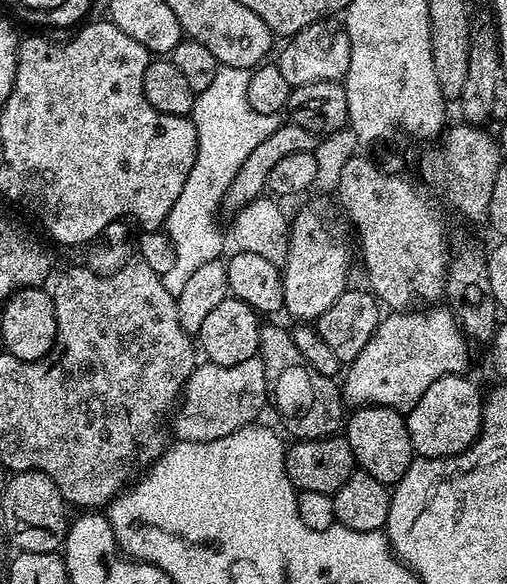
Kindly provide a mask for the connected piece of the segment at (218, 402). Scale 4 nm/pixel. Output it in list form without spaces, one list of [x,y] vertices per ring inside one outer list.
[[[260,355],[247,358],[247,362],[239,362],[239,366],[198,363],[191,378],[185,383],[185,391],[181,393],[179,403],[172,413],[171,432],[173,428],[176,439],[187,442],[215,442],[215,438],[227,438],[227,434],[235,434],[240,428],[250,427],[256,421],[253,419],[267,408],[268,395],[267,376]]]

